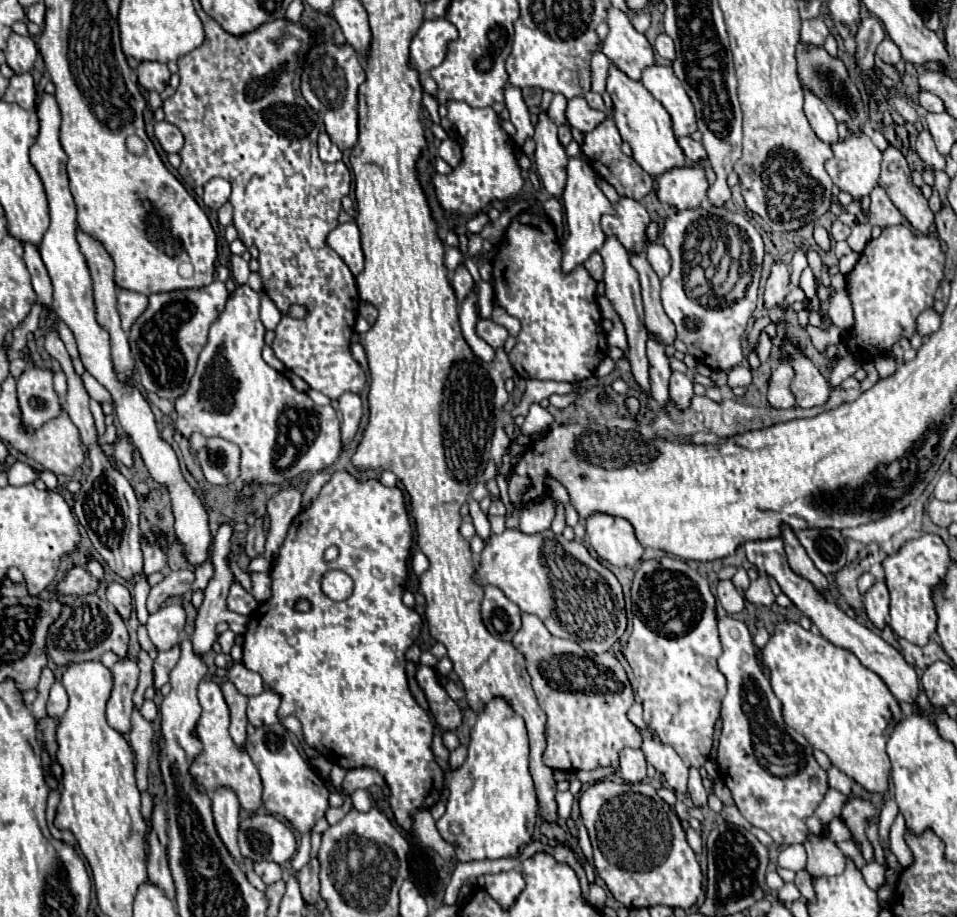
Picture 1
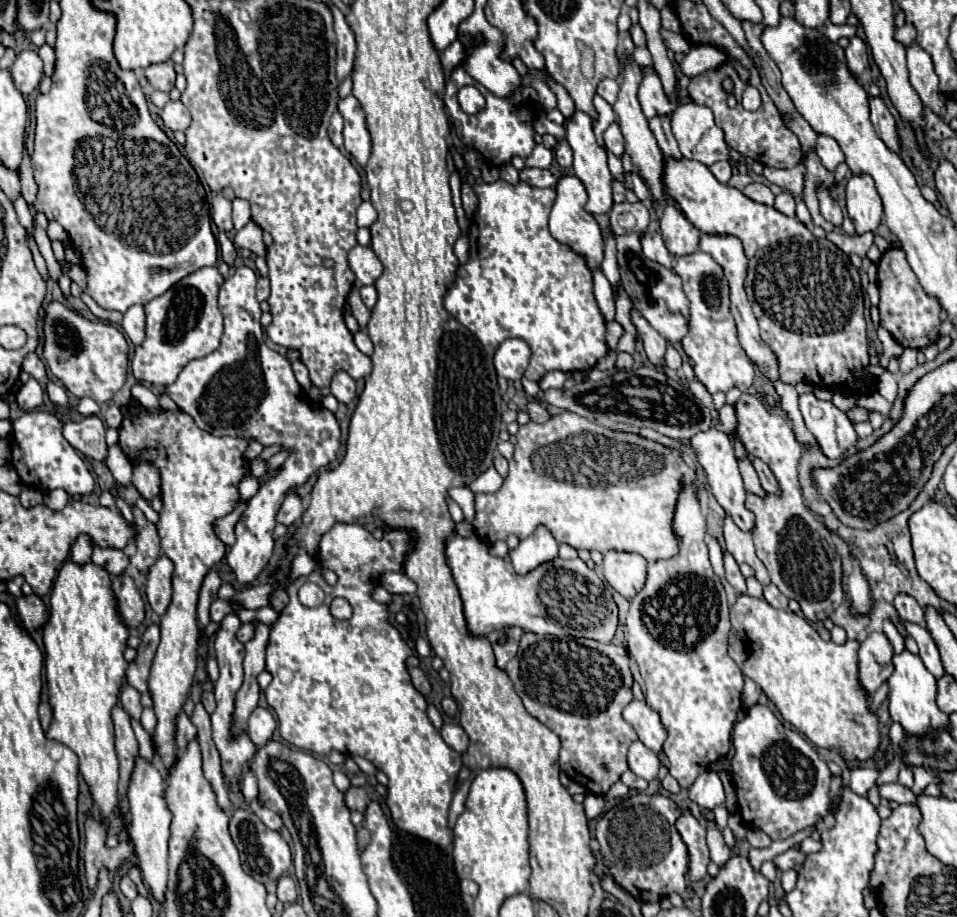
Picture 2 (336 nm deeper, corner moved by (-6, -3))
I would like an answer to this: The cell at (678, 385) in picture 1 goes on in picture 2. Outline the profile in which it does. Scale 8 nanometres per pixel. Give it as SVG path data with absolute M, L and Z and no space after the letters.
M632 311L632 323L636 325L636 331L638 331L638 337L642 339L644 343L644 351L648 355L648 361L656 367L666 367L666 361L664 361L664 355L666 355L666 341L664 337L654 331L646 319L642 319L636 311Z

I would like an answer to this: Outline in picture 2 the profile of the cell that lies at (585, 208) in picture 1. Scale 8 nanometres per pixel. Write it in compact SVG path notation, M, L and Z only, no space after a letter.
M576 111L572 119L566 121L566 139L574 151L574 173L576 177L584 183L586 191L588 191L588 203L586 203L586 211L592 213L592 215L602 215L602 213L608 213L612 209L612 189L610 189L610 183L612 183L612 175L608 171L608 165L606 165L606 153L604 149L596 143L596 137L592 133L592 119L586 115L586 113L580 113Z

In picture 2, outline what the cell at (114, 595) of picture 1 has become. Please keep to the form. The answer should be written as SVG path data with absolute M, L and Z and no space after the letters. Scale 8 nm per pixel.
M94 547L92 563L102 567L104 571L108 571L108 575L120 575L130 565L130 559L122 551L118 551L118 549L100 549L100 547Z

